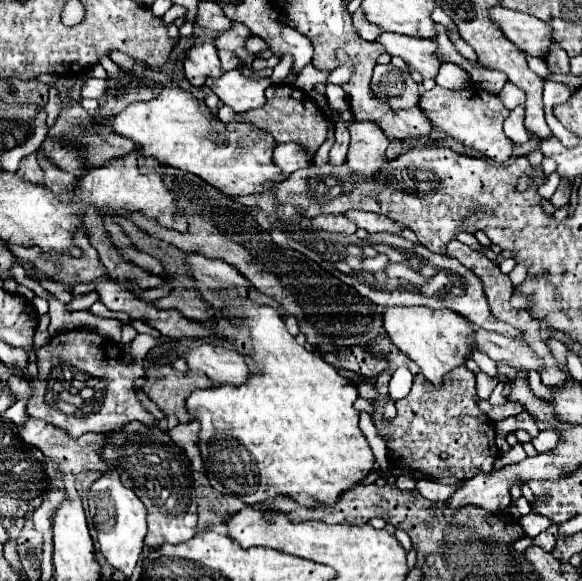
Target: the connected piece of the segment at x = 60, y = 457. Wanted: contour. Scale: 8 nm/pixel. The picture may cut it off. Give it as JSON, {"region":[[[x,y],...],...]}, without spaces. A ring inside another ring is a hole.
{"region":[[[29,418],[25,424],[21,424],[17,428],[19,428],[19,436],[23,438],[23,442],[33,446],[33,448],[39,448],[43,452],[43,456],[47,460],[55,462],[59,472],[63,472],[63,474],[79,474],[79,472],[85,472],[85,470],[105,470],[107,468],[97,454],[97,450],[101,450],[101,446],[105,444],[101,434],[87,432],[79,438],[69,438],[63,430],[53,428],[53,426],[45,424],[43,420],[35,420],[35,418]]]}

